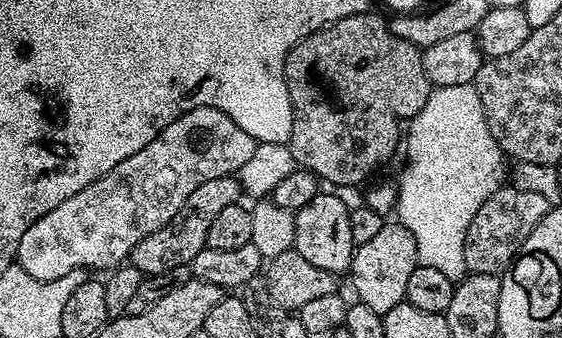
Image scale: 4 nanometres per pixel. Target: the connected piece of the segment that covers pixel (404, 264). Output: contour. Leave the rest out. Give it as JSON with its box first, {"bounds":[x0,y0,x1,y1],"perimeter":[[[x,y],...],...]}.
{"bounds":[350,223,417,313],"perimeter":[[[385,223],[378,235],[372,236],[367,243],[358,245],[352,254],[350,278],[352,277],[352,285],[356,288],[355,300],[370,307],[370,311],[375,313],[388,313],[405,300],[407,283],[417,264],[414,235],[410,235],[404,225]]]}

